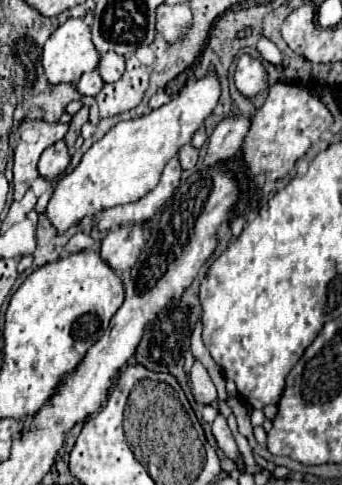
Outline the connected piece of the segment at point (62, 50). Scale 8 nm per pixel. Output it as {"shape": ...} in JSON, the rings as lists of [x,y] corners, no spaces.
{"shape":[[[68,19],[44,43],[42,67],[50,83],[76,83],[82,73],[94,71],[100,63],[100,53],[92,43],[90,27],[82,19]]]}

